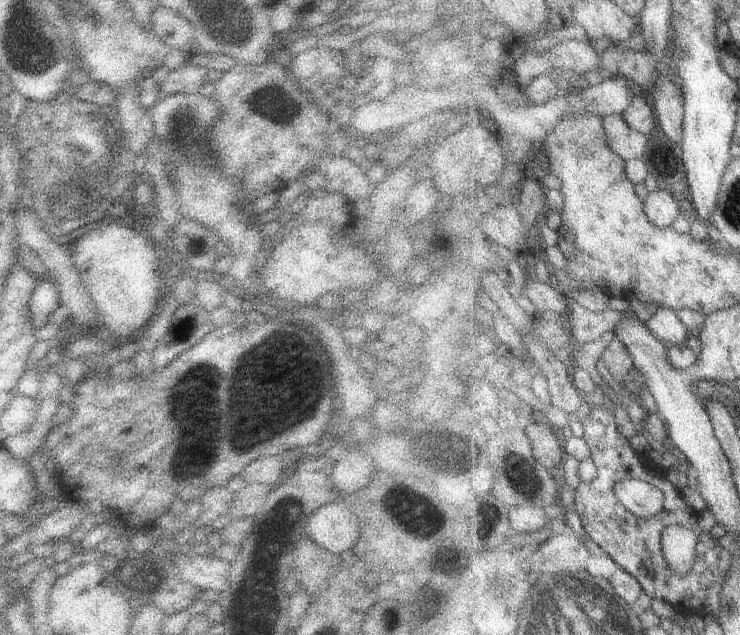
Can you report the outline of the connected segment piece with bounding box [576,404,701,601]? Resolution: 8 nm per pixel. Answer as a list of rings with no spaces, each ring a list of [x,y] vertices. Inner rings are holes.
[[[605,404],[603,408],[594,405],[583,424],[585,439],[592,449],[591,458],[597,467],[595,479],[582,481],[576,491],[576,509],[586,533],[609,554],[619,568],[638,577],[646,594],[652,599],[663,598],[667,601],[670,592],[674,592],[674,588],[680,584],[682,576],[669,565],[665,557],[664,531],[670,525],[682,525],[701,532],[698,524],[700,513],[688,505],[681,490],[666,478],[665,469],[647,466],[642,462],[642,457],[634,450],[630,440],[618,430],[616,416],[606,410]],[[625,478],[642,479],[660,487],[665,492],[664,510],[649,519],[640,518],[628,510],[615,491],[616,483]]]

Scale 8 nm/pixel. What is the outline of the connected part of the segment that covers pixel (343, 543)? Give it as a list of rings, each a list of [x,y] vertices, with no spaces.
[[[332,502],[322,506],[312,518],[308,521],[308,534],[310,538],[314,538],[314,542],[322,548],[322,550],[332,550],[330,555],[337,554],[347,559],[351,558],[353,548],[360,538],[360,526],[358,526],[358,518],[354,512],[348,510],[348,506],[344,502]]]

